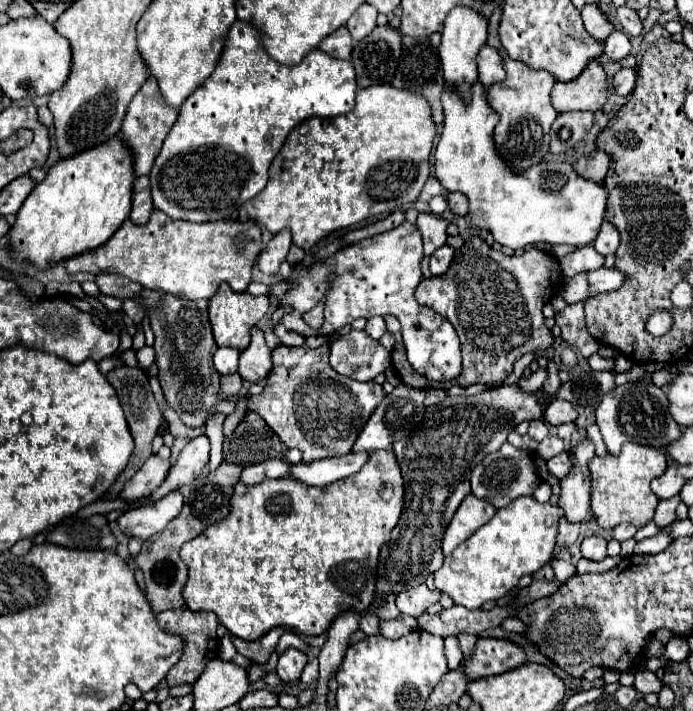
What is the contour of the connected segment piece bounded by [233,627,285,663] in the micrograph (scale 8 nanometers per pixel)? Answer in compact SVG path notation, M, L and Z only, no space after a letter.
M275 627L275 629L270 630L266 635L257 639L256 641L241 641L239 637L233 637L233 643L235 643L235 649L251 659L251 661L257 661L257 663L267 663L271 653L275 651L277 641L279 637L285 633L283 627Z

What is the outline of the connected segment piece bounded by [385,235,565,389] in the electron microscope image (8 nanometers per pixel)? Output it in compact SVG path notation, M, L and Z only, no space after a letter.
M473 235L461 249L455 251L455 259L443 277L439 275L423 279L415 291L419 305L433 309L451 325L455 325L463 349L463 371L459 379L451 383L435 383L419 375L405 357L399 319L385 315L387 331L397 339L395 351L391 353L391 365L399 373L401 381L415 389L449 389L451 385L501 385L511 375L513 363L521 355L547 349L553 343L551 331L545 327L541 311L553 297L559 295L563 281L563 271L555 255L529 249L523 255L507 257L501 251L489 247L479 235Z

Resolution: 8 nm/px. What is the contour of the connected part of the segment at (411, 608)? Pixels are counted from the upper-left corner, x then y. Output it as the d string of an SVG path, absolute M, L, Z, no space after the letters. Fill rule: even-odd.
M425 583L417 585L409 591L403 591L397 595L397 609L403 615L411 615L411 617L419 617L425 613L425 609L433 603L437 603L441 597L441 593L437 589L429 589Z

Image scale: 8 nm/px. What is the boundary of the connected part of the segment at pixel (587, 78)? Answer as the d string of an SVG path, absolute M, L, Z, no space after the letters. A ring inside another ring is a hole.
M591 61L583 73L567 83L557 81L551 91L551 103L557 113L565 111L597 111L607 99L607 75L603 65Z

